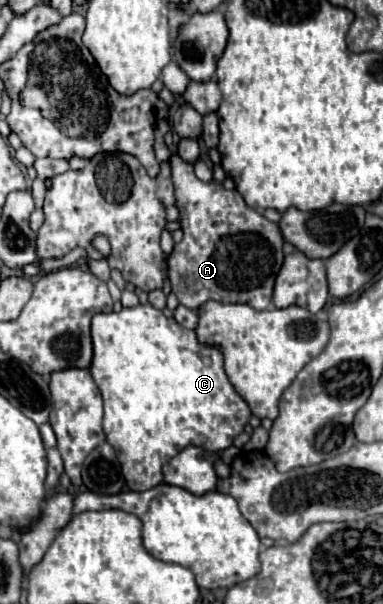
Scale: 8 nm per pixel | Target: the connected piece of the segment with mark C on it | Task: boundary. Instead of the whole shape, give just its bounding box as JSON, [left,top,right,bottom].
[90,303,250,491]

